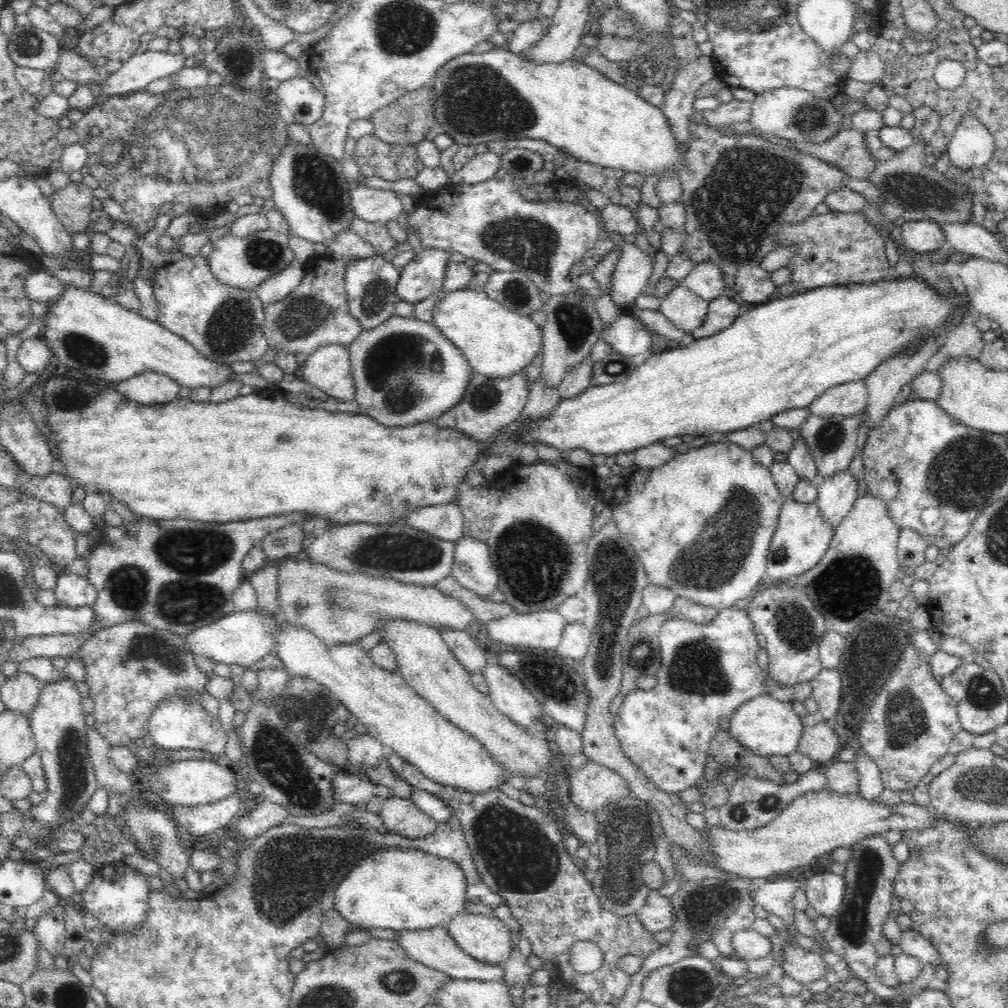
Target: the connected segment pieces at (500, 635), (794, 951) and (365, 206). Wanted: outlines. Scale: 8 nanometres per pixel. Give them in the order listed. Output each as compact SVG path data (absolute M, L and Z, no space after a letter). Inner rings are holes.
M556 611L522 612L484 623L482 636L512 648L540 648L555 653L566 626Z
M792 943L785 944L783 968L785 974L804 988L810 983L826 980L826 974L830 970L820 954L802 947L794 948Z
M361 185L350 191L354 214L372 224L386 225L391 220L403 220L402 198L394 191Z

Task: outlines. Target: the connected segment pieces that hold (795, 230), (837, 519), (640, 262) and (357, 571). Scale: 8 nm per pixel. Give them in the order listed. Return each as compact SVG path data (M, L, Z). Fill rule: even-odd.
M830 211L814 215L801 225L788 225L778 232L781 246L797 246L800 249L789 262L794 275L791 282L802 288L878 282L885 278L891 264L885 252L885 241L876 226L862 214Z
M848 469L839 472L830 478L823 479L817 488L816 506L822 519L830 525L830 529L833 532L842 524L842 521L848 516L850 509L853 507L855 500L861 495L863 489L857 484L856 479L852 477L852 474Z
M621 242L622 254L616 263L609 288L612 300L622 310L628 309L642 294L652 274L652 261L640 248Z
M402 520L390 522L390 524L368 524L367 522L354 522L328 526L310 539L305 550L307 558L313 563L322 564L335 572L343 574L372 576L374 578L389 578L400 583L407 583L420 588L435 586L440 580L451 576L451 568L455 553L455 543L440 540L418 532Z

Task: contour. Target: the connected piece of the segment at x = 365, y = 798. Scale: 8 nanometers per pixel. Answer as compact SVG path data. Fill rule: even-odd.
M341 771L333 780L335 798L339 802L350 802L361 808L366 808L372 798L376 797L376 784L363 775L349 771Z

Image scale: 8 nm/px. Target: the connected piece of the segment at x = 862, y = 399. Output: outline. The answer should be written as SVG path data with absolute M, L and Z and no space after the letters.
M854 381L830 388L809 406L818 416L852 416L864 412L868 388L865 381Z

